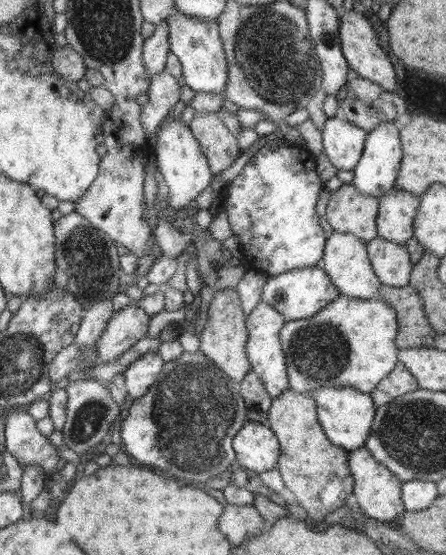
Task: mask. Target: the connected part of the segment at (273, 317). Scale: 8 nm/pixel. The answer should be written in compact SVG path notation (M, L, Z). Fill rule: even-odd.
M261 300L246 317L247 341L245 344L246 356L259 379L264 383L265 389L271 398L276 398L289 388L286 372L286 357L282 352L283 346L279 332L282 330L285 318L273 306Z

